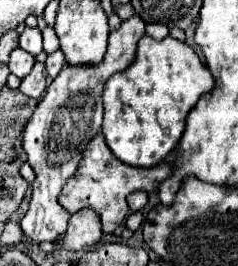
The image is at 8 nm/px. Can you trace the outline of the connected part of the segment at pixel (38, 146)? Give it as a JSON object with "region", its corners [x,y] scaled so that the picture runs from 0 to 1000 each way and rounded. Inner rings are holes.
{"region":[[[550,60],[508,90],[500,113],[466,120],[458,180],[441,203],[441,241],[424,256],[290,256],[265,248],[248,286],[206,316],[197,353],[155,391],[130,451],[97,481],[97,556],[122,586],[122,617],[155,647],[139,677],[139,737],[122,759],[122,789],[88,827],[97,880],[139,910],[223,910],[282,857],[290,805],[248,774],[239,737],[273,684],[315,654],[340,571],[374,541],[374,526],[424,489],[433,398],[424,398],[424,338],[458,286],[517,271],[559,233],[576,158],[609,128],[609,83],[584,60]]]}

